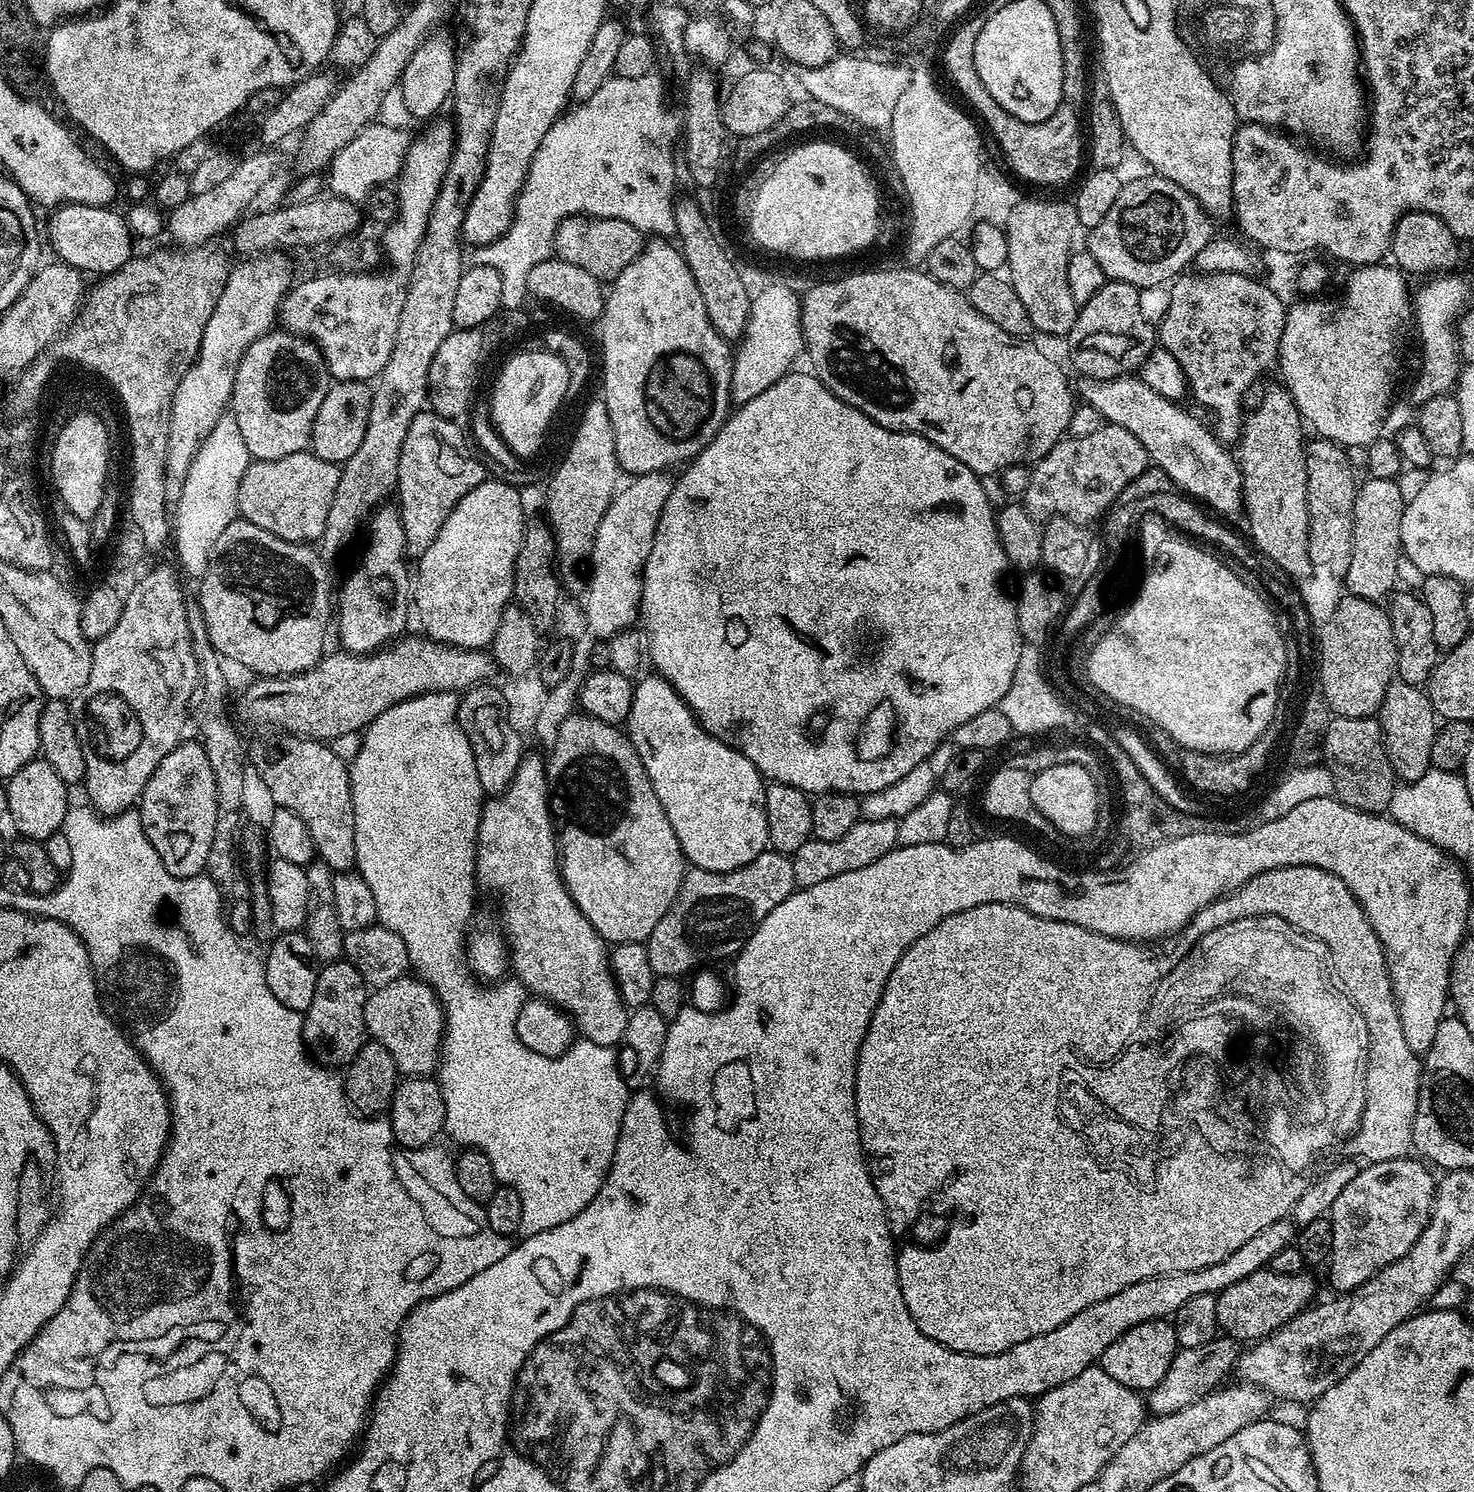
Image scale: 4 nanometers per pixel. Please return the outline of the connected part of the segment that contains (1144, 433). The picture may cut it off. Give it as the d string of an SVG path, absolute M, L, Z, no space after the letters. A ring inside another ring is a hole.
M1129 374L1113 378L1112 380L1081 379L1078 384L1078 396L1081 401L1094 410L1098 410L1100 416L1104 417L1109 424L1122 426L1122 430L1130 430L1138 442L1148 452L1148 459L1153 465L1156 464L1173 480L1175 487L1181 493L1203 502L1213 513L1237 512L1242 508L1244 498L1244 479L1240 473L1240 466L1235 455L1228 453L1229 445L1215 436L1213 429L1204 424L1196 416L1191 416L1177 401L1167 400L1157 391L1152 390L1139 375Z

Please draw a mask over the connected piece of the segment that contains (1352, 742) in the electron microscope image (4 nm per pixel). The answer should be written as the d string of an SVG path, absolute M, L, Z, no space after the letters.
M1344 716L1328 722L1322 737L1322 756L1333 776L1335 799L1354 810L1377 814L1388 812L1398 787L1398 777L1386 754L1384 732L1380 729L1379 719Z

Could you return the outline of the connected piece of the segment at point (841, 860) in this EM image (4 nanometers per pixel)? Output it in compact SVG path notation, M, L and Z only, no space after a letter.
M861 818L842 835L842 838L834 841L820 841L815 838L807 840L790 856L797 885L802 888L818 886L818 882L826 882L838 874L846 874L850 870L862 870L870 866L870 862L878 862L878 858L890 854L899 845L898 830L898 820Z

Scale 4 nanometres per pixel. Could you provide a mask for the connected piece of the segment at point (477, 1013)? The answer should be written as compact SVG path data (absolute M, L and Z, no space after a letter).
M427 692L421 696L415 696L409 700L398 702L394 706L390 706L390 710L386 710L382 714L378 714L378 718L374 718L374 722L370 722L367 728L363 729L362 737L364 741L360 744L360 749L356 752L356 757L350 760L350 771L348 777L352 783L352 801L354 802L354 846L356 847L356 866L355 871L359 872L360 876L370 886L370 890L374 890L374 902L376 903L376 918L383 928L394 930L398 934L398 938L402 938L402 942L406 942L406 954L411 971L415 973L419 979L425 984L429 984L434 991L436 997L440 1000L440 1005L444 1007L444 1042L440 1045L440 1063L438 1065L438 1083L442 1090L442 1102L446 1106L446 1118L444 1119L444 1132L452 1140L457 1140L460 1146L464 1148L477 1148L482 1154L486 1154L490 1158L490 1166L494 1166L494 1174L497 1181L501 1185L513 1188L522 1204L522 1218L519 1235L521 1237L533 1236L534 1234L542 1234L542 1230L550 1230L554 1226L562 1226L562 1222L570 1222L570 1218L574 1218L574 1214L578 1214L582 1210L586 1210L586 1206L590 1206L590 1202L598 1194L598 1190L602 1186L602 1182L606 1178L606 1174L612 1165L614 1158L614 1150L618 1146L618 1134L622 1126L622 1118L626 1114L626 1106L630 1099L630 1085L624 1079L624 1075L620 1073L618 1063L618 1052L615 1047L607 1048L606 1046L598 1046L598 1042L590 1042L583 1038L573 1039L572 1044L560 1056L543 1056L542 1054L534 1054L534 1050L530 1050L526 1046L522 1046L522 1042L516 1033L516 1022L518 1020L518 1010L522 1010L526 999L526 989L519 980L515 978L505 979L503 982L493 983L491 986L485 986L478 982L477 977L469 968L468 953L466 951L466 929L468 919L472 916L472 903L476 900L476 892L478 893L478 885L476 883L476 839L478 838L478 826L480 825L480 810L484 807L486 793L482 790L482 786L478 782L478 766L474 766L474 750L470 750L470 742L466 738L464 731L460 729L460 723L456 720L456 715L460 709L460 696L455 692Z

